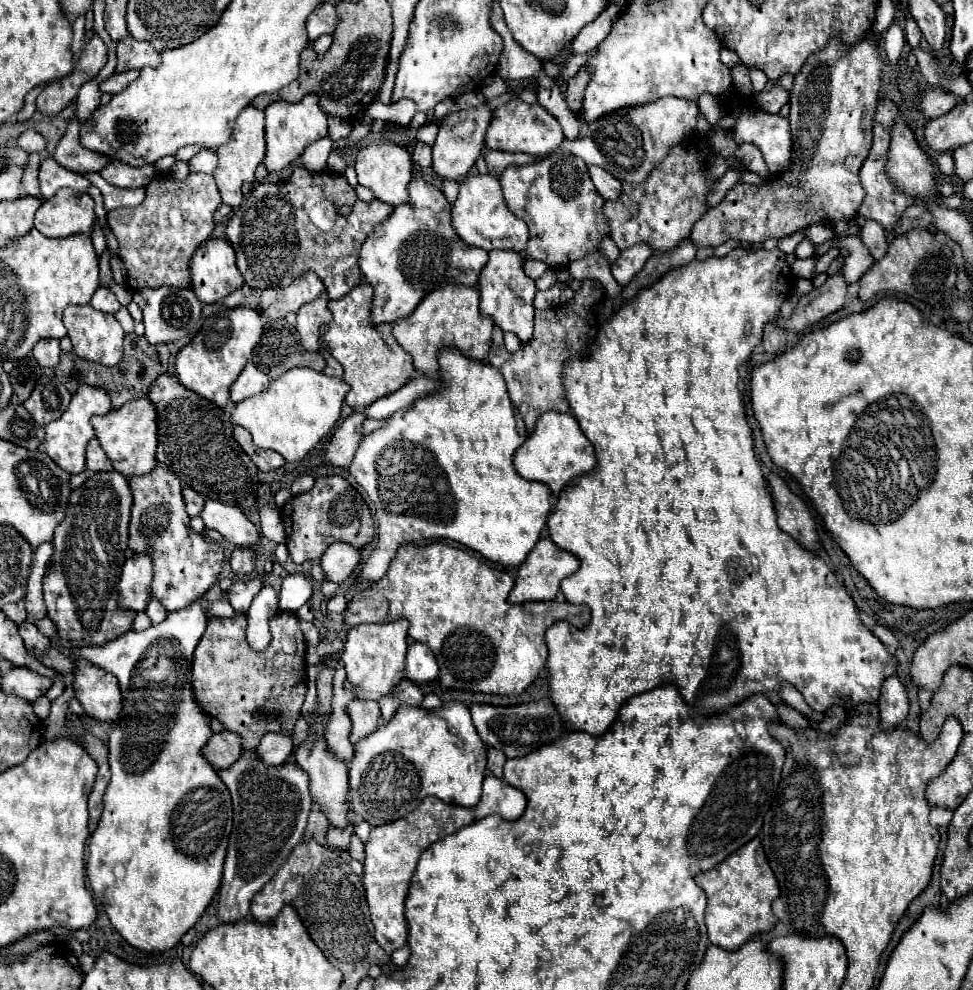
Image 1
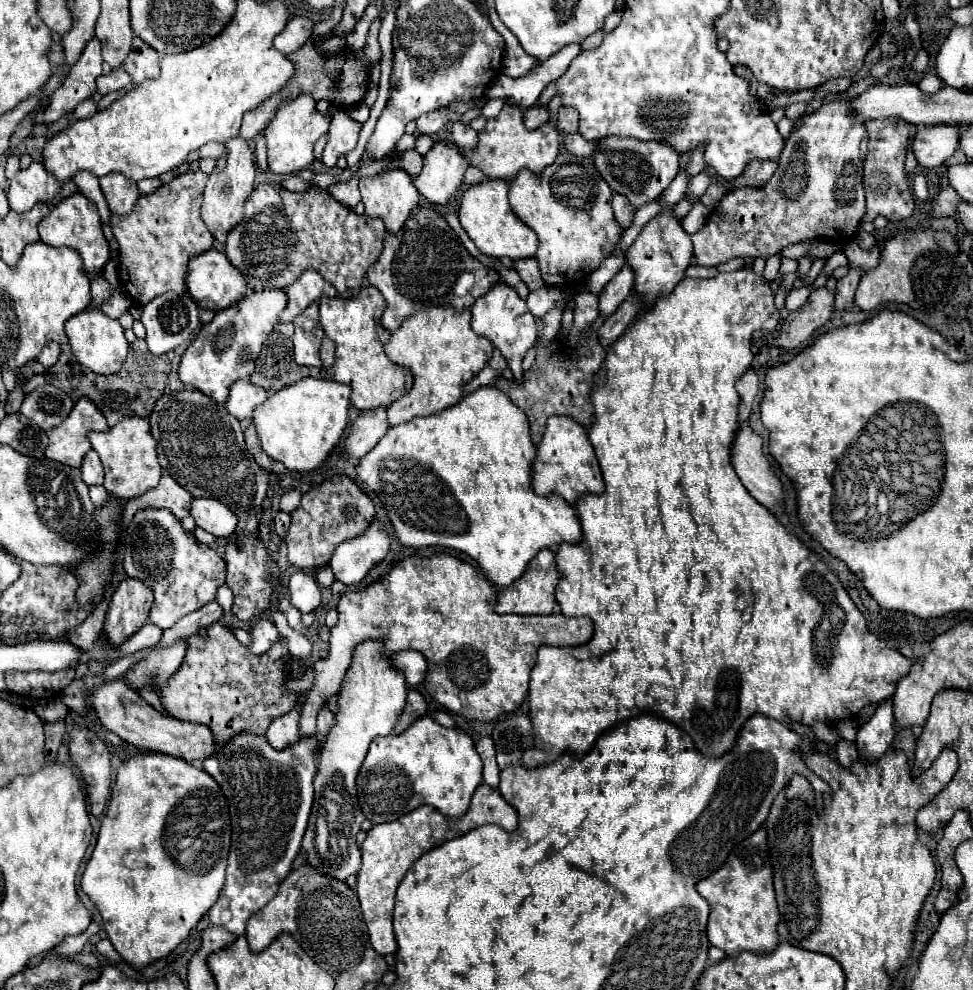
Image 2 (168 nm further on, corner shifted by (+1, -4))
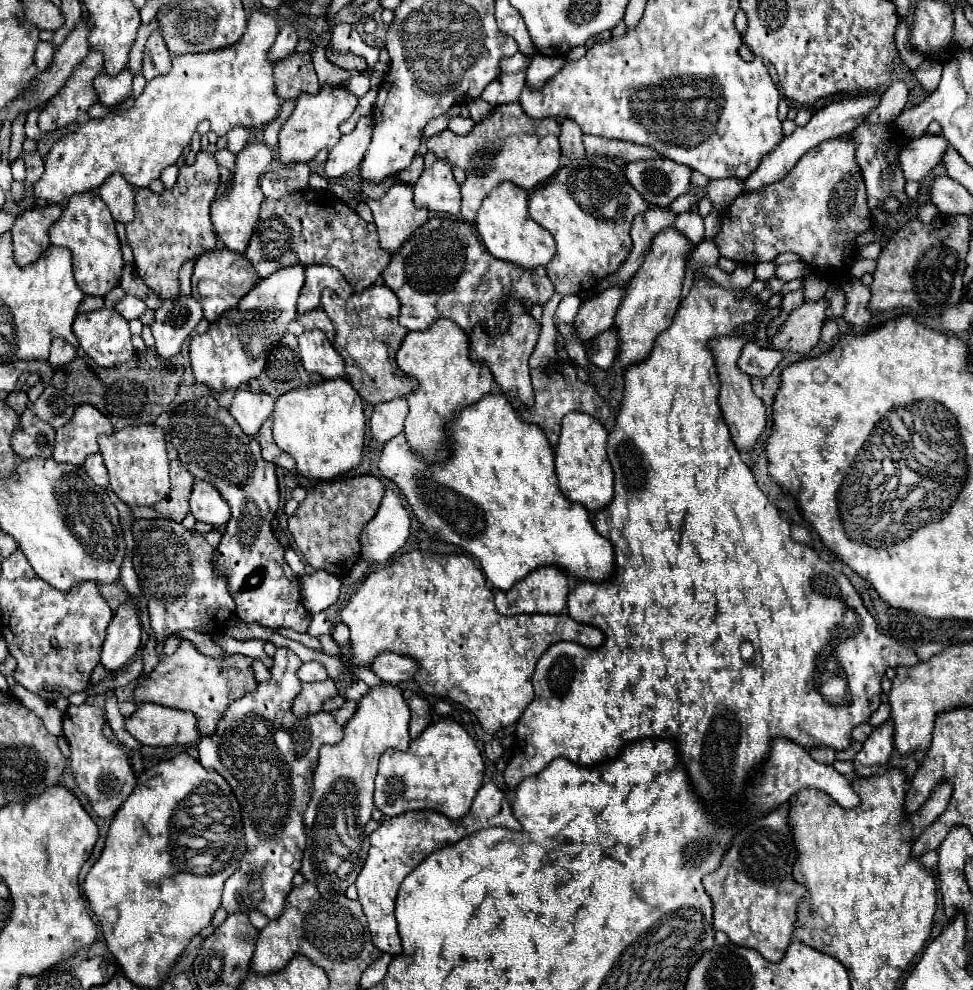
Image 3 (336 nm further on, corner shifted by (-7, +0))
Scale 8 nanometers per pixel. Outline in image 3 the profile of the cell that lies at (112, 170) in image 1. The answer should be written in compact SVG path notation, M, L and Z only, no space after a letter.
M114 173L100 187L100 197L106 201L112 217L120 223L128 223L134 217L136 207L136 187L130 185L124 175Z

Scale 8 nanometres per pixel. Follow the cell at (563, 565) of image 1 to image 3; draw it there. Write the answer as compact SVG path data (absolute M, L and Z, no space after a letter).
M544 565L508 591L496 591L496 609L502 615L560 613L570 591L568 575L556 565Z

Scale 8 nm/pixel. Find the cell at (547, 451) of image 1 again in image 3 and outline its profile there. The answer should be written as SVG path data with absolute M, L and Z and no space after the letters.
M572 411L562 421L560 441L554 449L560 491L564 493L564 497L582 503L592 513L606 507L614 497L614 473L606 455L606 437L608 431L600 421L586 413Z

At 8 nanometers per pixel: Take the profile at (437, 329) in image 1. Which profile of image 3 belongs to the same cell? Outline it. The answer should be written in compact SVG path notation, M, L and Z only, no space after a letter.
M436 319L426 331L406 333L396 353L396 363L404 373L416 377L420 383L418 391L406 395L410 407L404 423L406 439L422 459L444 459L444 425L450 423L460 409L490 393L492 373L482 361L478 363L470 359L470 337L450 319Z

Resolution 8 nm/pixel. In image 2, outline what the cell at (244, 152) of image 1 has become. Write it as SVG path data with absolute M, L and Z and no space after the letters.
M234 137L232 141L226 143L226 151L218 159L214 173L206 183L202 201L202 219L218 243L224 245L228 231L234 229L244 219L244 203L248 195L254 191L254 177L256 177L254 151L248 145L248 141L244 141L242 137Z

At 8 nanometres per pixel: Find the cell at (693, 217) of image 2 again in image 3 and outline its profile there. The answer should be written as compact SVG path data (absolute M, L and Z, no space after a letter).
M698 211L680 213L680 215L676 217L674 227L676 227L680 233L684 233L694 247L696 247L696 245L702 241L702 237L704 237L704 219L700 217Z

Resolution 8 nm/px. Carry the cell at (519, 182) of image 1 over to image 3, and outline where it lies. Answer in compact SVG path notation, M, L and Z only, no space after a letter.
M606 157L570 159L550 181L534 187L528 195L528 211L556 241L556 255L546 265L556 293L578 295L614 273L632 249L632 217L646 207L648 203L632 189L622 167Z

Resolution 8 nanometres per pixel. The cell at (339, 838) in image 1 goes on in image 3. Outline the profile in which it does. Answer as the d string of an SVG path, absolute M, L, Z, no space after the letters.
M390 683L370 687L358 701L356 713L344 725L344 737L336 745L320 749L318 767L314 771L314 793L304 813L306 849L302 873L306 881L316 883L320 893L346 893L356 881L368 853L364 825L372 819L372 793L378 767L378 755L384 749L408 749L410 707L402 689Z

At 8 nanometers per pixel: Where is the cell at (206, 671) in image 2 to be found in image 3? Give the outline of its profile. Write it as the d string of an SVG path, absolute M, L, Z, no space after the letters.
M182 639L172 655L164 655L160 663L152 669L150 677L140 681L134 691L134 701L140 703L158 703L164 707L176 707L184 711L192 711L198 717L200 733L212 735L218 729L220 719L228 705L242 695L256 691L256 677L252 671L252 657L246 655L230 655L224 659L214 659L196 649L194 643Z

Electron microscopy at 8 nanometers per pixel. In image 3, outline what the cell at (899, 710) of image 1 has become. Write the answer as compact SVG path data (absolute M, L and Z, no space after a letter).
M888 719L878 725L862 745L862 751L854 758L854 769L858 777L870 777L890 761L894 751L894 723Z

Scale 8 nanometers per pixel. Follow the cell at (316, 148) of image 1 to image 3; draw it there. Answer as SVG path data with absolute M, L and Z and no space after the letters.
M362 117L352 133L340 137L340 141L330 151L328 159L356 159L356 167L360 167L364 153L368 151L370 139L372 139L372 119Z

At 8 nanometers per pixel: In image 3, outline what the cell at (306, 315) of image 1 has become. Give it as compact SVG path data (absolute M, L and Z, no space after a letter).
M320 329L304 331L298 337L298 343L302 365L308 373L320 373L324 379L346 377L344 359L340 357L340 353L336 353L332 343Z

